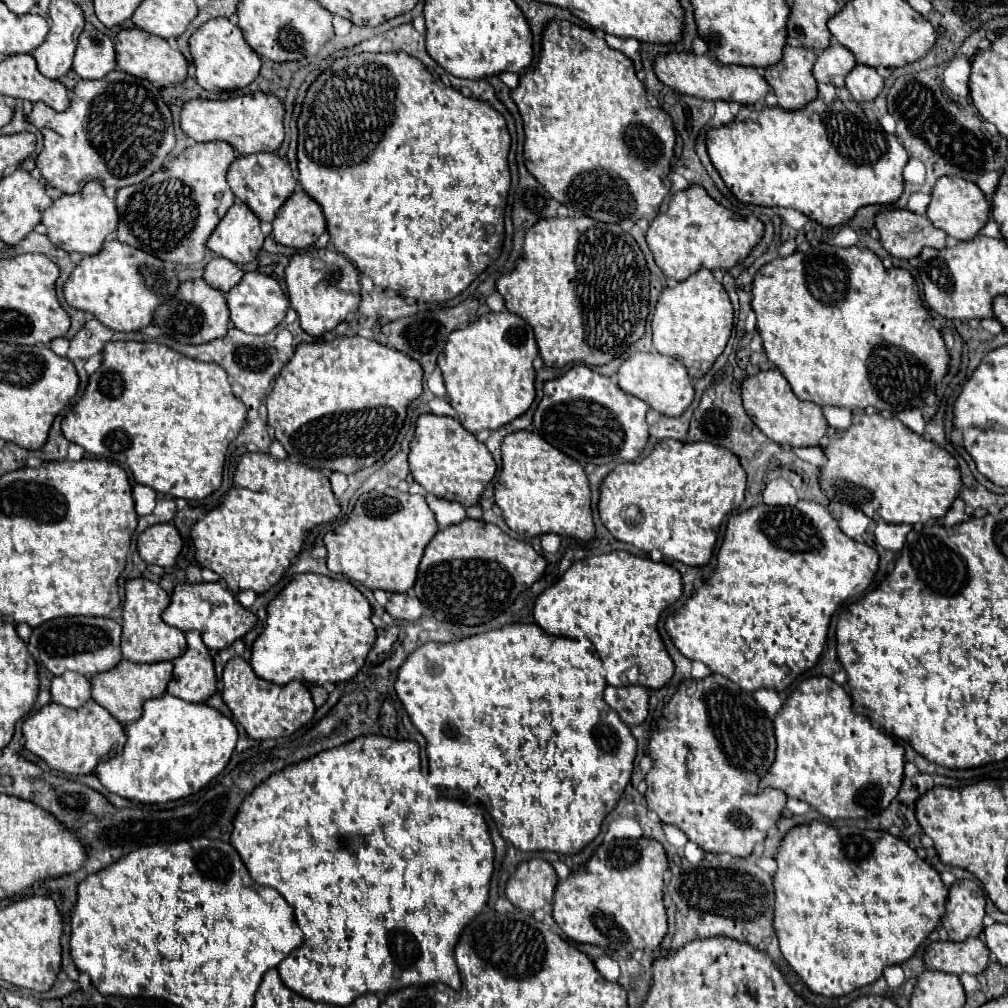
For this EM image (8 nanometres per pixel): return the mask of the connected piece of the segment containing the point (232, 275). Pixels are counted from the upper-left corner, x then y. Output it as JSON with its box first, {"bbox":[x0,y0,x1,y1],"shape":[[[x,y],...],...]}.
{"bbox":[204,257,244,293],"shape":[[[224,257],[212,259],[204,269],[204,279],[212,287],[216,287],[224,293],[228,293],[232,287],[236,287],[242,281],[242,277],[244,277],[244,269]]]}

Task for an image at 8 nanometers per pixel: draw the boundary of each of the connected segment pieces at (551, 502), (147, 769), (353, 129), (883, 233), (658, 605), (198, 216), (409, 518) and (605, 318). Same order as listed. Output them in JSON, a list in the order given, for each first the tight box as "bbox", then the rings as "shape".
[{"bbox":[494,431,596,541],"shape":[[[532,431],[510,433],[502,441],[502,459],[504,459],[504,467],[496,483],[494,501],[502,509],[502,517],[512,531],[516,531],[522,537],[540,537],[544,533],[566,535],[582,541],[590,541],[594,537],[596,527],[594,527],[594,517],[590,507],[590,485],[584,467],[578,461],[570,459],[568,455],[552,447],[538,433]]]},{"bbox":[96,695,238,803],"shape":[[[172,695],[148,699],[138,721],[128,723],[122,755],[102,761],[96,775],[102,785],[126,799],[140,803],[168,803],[198,793],[228,765],[238,729],[230,717],[206,703],[178,701]]]},{"bbox":[298,53,510,303],"shape":[[[362,53],[336,59],[308,89],[302,113],[298,117],[298,181],[324,209],[330,243],[338,253],[344,253],[362,275],[368,275],[374,285],[396,291],[426,303],[444,303],[460,295],[486,267],[500,257],[504,241],[504,213],[510,191],[510,133],[504,117],[488,103],[464,97],[458,89],[446,87],[414,57],[406,53]]]},{"bbox":[876,209,946,259],"shape":[[[894,209],[876,215],[876,229],[884,249],[898,259],[914,259],[924,247],[946,247],[946,233],[936,229],[926,215],[908,209]]]},{"bbox":[534,551,682,689],"shape":[[[612,551],[576,561],[558,583],[536,599],[534,619],[550,635],[588,639],[590,649],[604,663],[608,685],[622,687],[638,682],[648,689],[662,689],[674,675],[674,663],[658,633],[658,619],[680,597],[682,579],[678,569],[628,551]]]},{"bbox":[116,141,236,263],"shape":[[[226,141],[196,143],[174,161],[168,161],[162,171],[150,175],[150,179],[122,187],[116,195],[120,213],[118,241],[140,247],[170,263],[200,263],[208,237],[214,233],[214,227],[218,227],[218,221],[226,215],[230,205],[234,205],[234,193],[226,183],[228,167],[236,159],[234,151],[236,149]]]},{"bbox":[324,489,438,593],"shape":[[[384,489],[384,491],[370,491],[364,493],[348,517],[346,525],[338,527],[334,533],[324,535],[324,545],[328,549],[328,569],[332,573],[346,575],[352,581],[362,583],[368,589],[384,589],[388,593],[406,593],[414,587],[418,577],[418,565],[424,555],[426,545],[432,541],[432,537],[438,533],[438,523],[428,507],[426,499],[422,495],[410,495],[402,493],[398,489]]]},{"bbox":[496,217,650,367],"shape":[[[554,217],[538,221],[526,233],[524,255],[516,269],[502,275],[496,289],[504,297],[508,311],[532,325],[546,367],[564,367],[570,363],[606,365],[626,353],[646,331],[650,311],[650,271],[638,243],[620,225],[598,223],[590,217]]]}]

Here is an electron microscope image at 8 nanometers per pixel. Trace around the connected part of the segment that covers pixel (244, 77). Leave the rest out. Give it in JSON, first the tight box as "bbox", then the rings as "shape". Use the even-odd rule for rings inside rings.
{"bbox":[190,17,262,91],"shape":[[[216,17],[204,23],[190,37],[190,53],[196,67],[196,81],[206,91],[230,91],[250,85],[262,67],[260,57],[248,47],[242,31],[226,17]]]}

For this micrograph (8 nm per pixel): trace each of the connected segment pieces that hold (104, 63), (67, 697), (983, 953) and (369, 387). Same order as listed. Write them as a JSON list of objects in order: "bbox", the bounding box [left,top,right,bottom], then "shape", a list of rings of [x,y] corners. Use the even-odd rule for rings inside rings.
[{"bbox":[74,29,116,79],"shape":[[[92,29],[82,31],[76,47],[74,67],[82,79],[102,79],[116,69],[116,51],[108,35]]]},{"bbox":[50,673,92,709],"shape":[[[66,673],[66,675],[60,675],[60,677],[52,679],[50,693],[52,693],[52,701],[54,703],[78,709],[86,701],[90,701],[92,685],[90,685],[90,681],[84,675]]]},{"bbox":[924,939,990,975],"shape":[[[966,939],[964,943],[952,941],[936,941],[926,947],[924,963],[930,969],[938,969],[944,973],[970,973],[980,975],[986,971],[990,959],[988,947],[978,939]]]},{"bbox":[266,335,424,475],"shape":[[[360,335],[336,337],[332,341],[318,343],[300,343],[294,357],[282,367],[272,391],[266,397],[268,425],[288,451],[288,459],[312,469],[328,469],[352,475],[362,467],[374,465],[392,449],[404,425],[410,401],[422,395],[422,377],[424,371],[418,361],[410,359],[398,349],[364,339]]]}]

